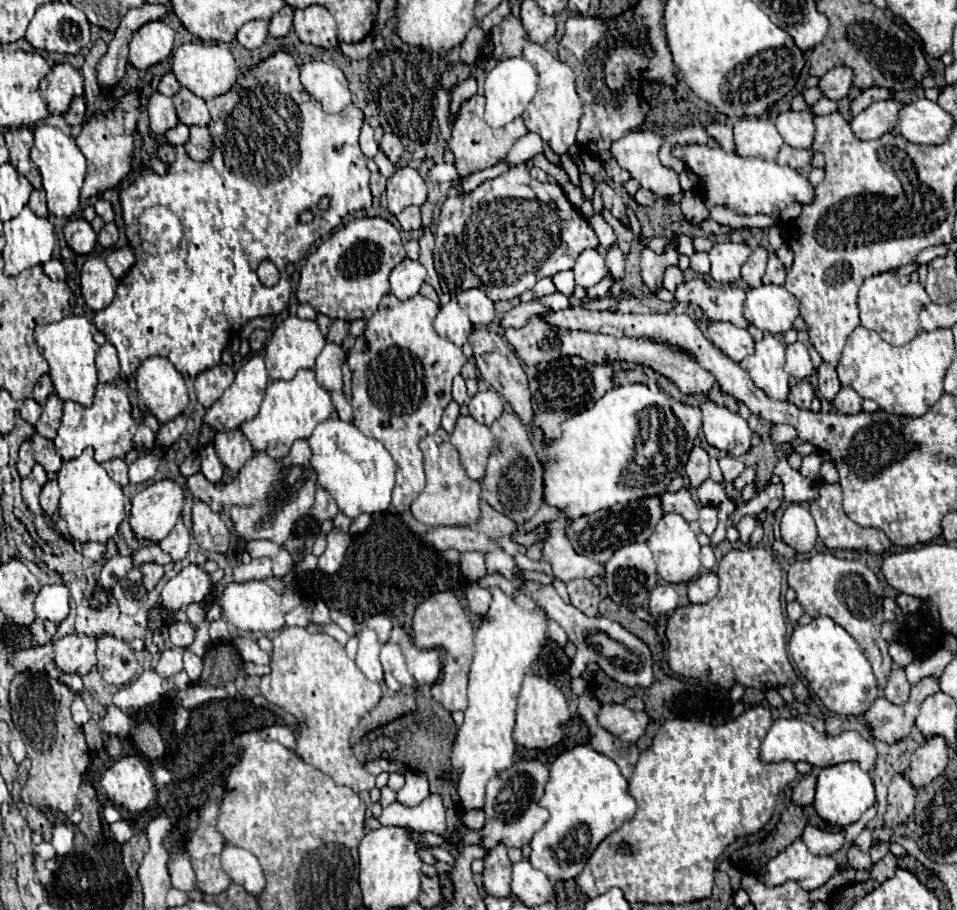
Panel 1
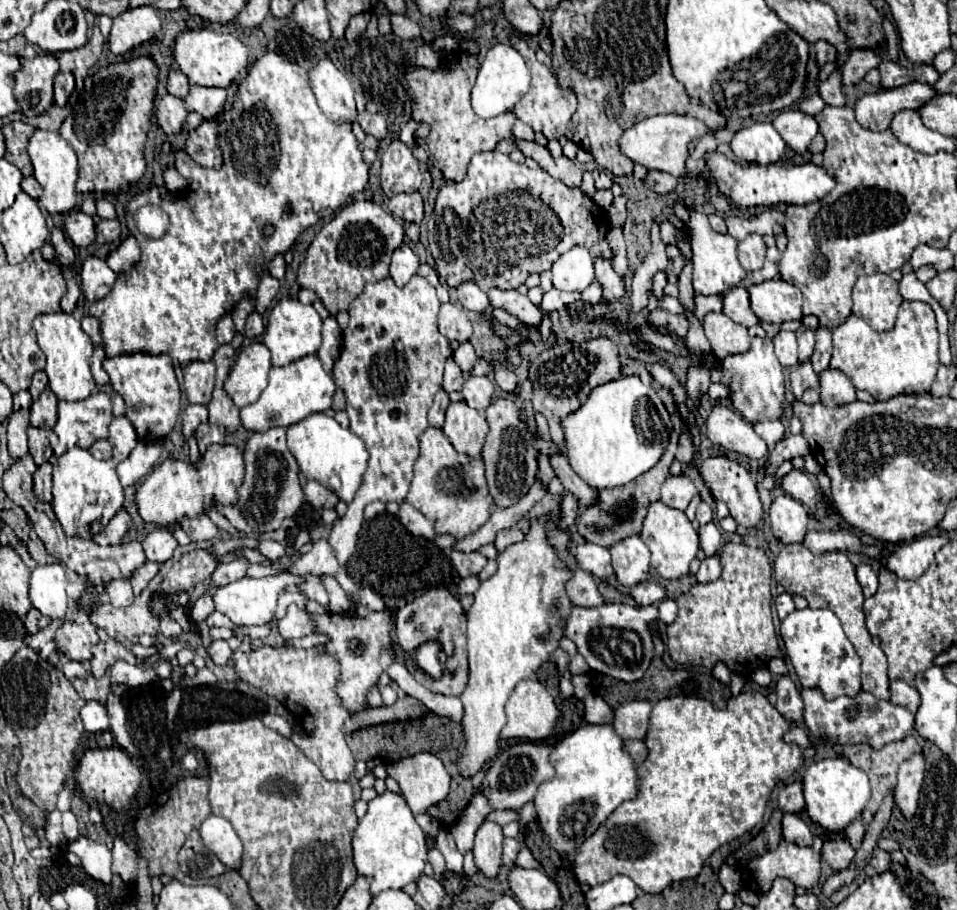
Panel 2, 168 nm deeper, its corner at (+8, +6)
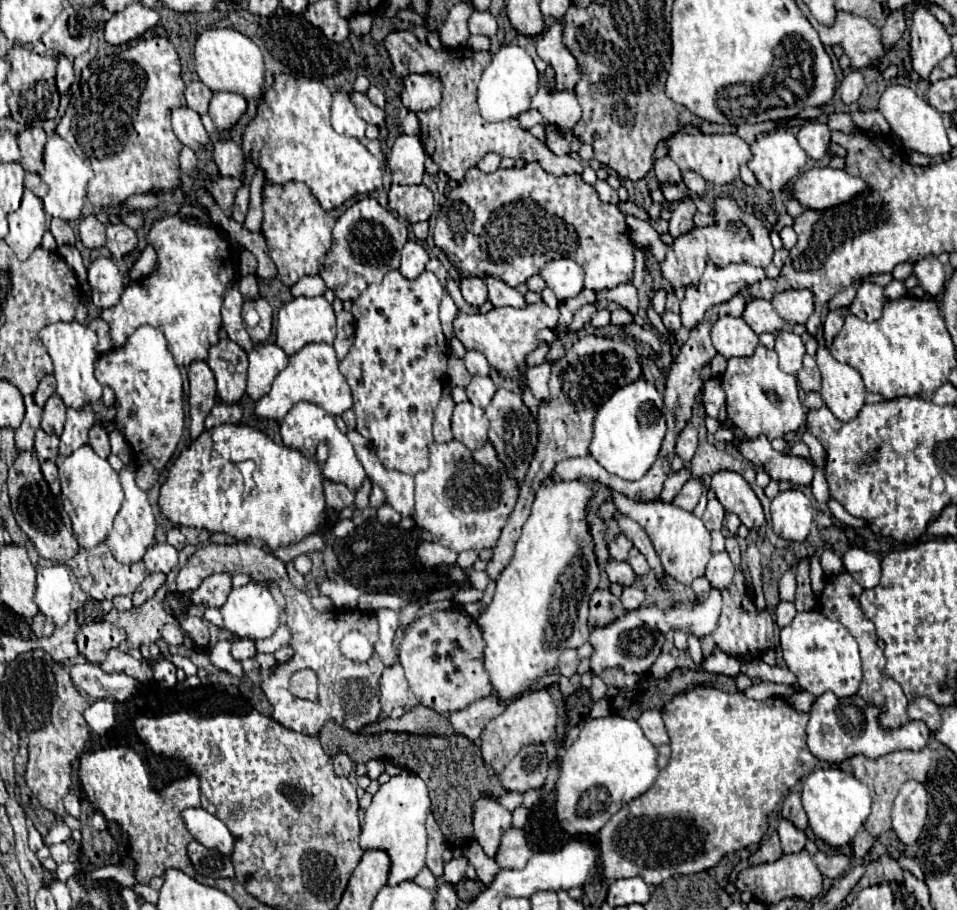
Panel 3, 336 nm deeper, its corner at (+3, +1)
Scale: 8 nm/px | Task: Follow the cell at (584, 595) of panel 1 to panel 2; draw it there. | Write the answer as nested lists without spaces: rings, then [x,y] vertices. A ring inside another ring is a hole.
[[[576,569],[574,577],[568,581],[568,595],[576,607],[600,607],[604,599],[588,571]]]

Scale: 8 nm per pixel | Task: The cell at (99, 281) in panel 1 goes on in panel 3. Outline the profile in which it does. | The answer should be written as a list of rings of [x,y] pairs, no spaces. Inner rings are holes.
[[[99,256],[89,266],[89,284],[91,284],[91,298],[97,308],[115,306],[125,288],[123,276],[113,264],[113,260],[103,258],[103,256]]]

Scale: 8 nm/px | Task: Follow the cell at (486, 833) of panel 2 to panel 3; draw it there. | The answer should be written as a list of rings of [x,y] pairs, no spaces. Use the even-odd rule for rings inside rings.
[[[479,798],[473,808],[475,840],[481,844],[489,858],[495,858],[501,836],[511,828],[511,812],[507,812],[493,798]]]

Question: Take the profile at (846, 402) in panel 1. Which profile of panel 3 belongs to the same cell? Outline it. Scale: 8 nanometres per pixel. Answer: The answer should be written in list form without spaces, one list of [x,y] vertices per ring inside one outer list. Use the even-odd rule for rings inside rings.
[[[821,336],[819,340],[819,350],[817,350],[817,366],[823,376],[823,388],[821,396],[827,404],[827,408],[843,422],[849,422],[857,416],[857,412],[865,404],[865,386],[859,376],[859,372],[847,364],[837,362],[829,350],[825,348],[825,342]]]

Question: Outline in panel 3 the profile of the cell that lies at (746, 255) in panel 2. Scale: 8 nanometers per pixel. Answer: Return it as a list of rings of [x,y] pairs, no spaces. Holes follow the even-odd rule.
[[[719,198],[715,200],[715,220],[717,220],[715,226],[695,228],[691,234],[679,236],[675,244],[667,248],[667,256],[665,262],[661,264],[661,272],[671,288],[697,284],[709,260],[719,266],[731,262],[745,262],[751,266],[767,268],[771,264],[773,246],[769,240],[769,230],[755,214],[747,214],[731,198]]]

